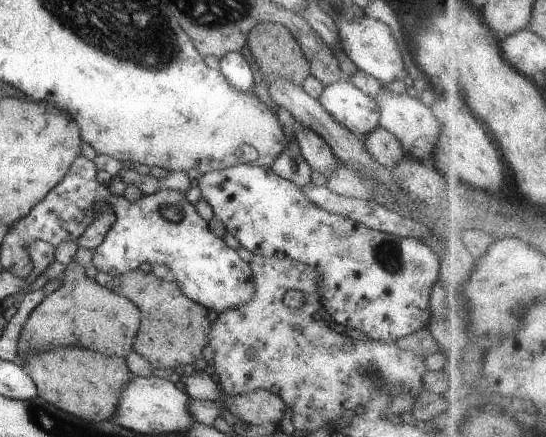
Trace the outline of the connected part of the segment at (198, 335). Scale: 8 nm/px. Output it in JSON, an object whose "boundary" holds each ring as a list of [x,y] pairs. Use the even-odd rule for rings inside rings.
{"boundary":[[[136,269],[130,273],[114,276],[110,289],[129,299],[142,314],[134,343],[134,352],[144,356],[154,368],[180,371],[202,357],[202,349],[208,343],[210,321],[208,310],[186,297],[173,280],[160,279],[154,273]]]}

